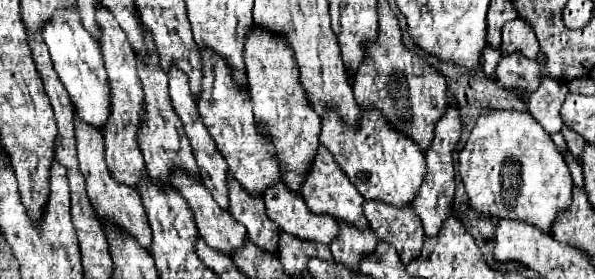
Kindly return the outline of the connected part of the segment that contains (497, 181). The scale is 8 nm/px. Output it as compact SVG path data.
M489 111L473 127L459 163L469 207L481 217L525 221L549 233L555 219L569 209L573 193L569 167L549 133L529 113Z

